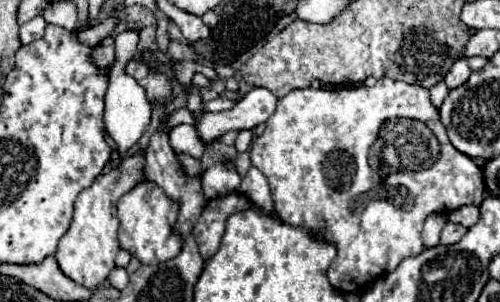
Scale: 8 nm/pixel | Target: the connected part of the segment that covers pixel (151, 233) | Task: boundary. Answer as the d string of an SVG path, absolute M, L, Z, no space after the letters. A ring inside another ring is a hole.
M145 180L133 190L123 194L117 202L119 214L119 244L141 264L161 264L175 258L181 252L183 240L173 234L179 204L171 202L157 184Z

